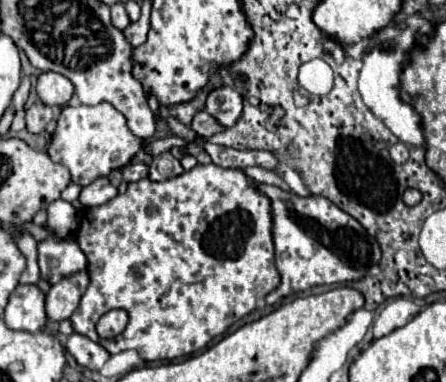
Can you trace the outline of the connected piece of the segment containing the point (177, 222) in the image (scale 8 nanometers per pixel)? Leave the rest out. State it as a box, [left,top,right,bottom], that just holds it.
[71,163,281,361]

